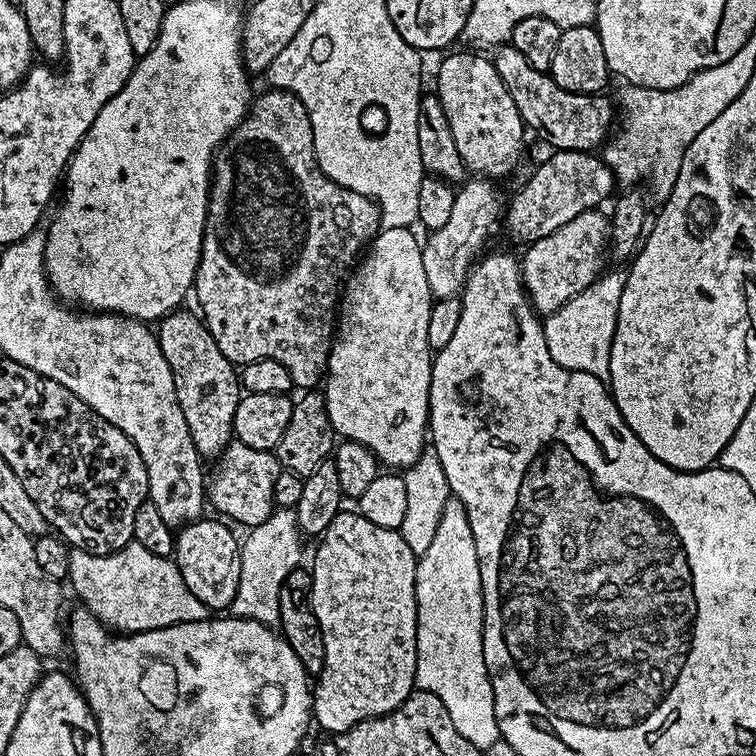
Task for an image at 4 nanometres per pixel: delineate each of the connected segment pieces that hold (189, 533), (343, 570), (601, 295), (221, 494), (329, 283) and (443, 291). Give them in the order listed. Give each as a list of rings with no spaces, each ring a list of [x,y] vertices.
[[[201,518],[192,524],[186,524],[174,536],[174,559],[186,586],[190,586],[190,594],[198,598],[198,602],[205,604],[209,610],[216,608],[231,609],[234,594],[238,594],[238,578],[240,577],[240,546],[241,541],[227,528],[229,525],[223,519],[208,520]]]
[[[341,510],[334,518],[334,522],[330,522],[330,526],[326,526],[324,535],[319,537],[316,548],[316,557],[310,563],[310,571],[312,574],[312,609],[320,623],[322,630],[322,638],[324,639],[324,649],[326,650],[326,662],[322,674],[315,681],[314,691],[312,692],[312,714],[315,723],[320,723],[325,728],[325,733],[335,734],[337,732],[345,732],[350,730],[350,726],[354,726],[363,720],[369,720],[375,716],[385,716],[387,712],[392,712],[401,704],[407,696],[412,695],[416,688],[416,635],[418,634],[418,610],[416,609],[416,565],[418,557],[410,550],[410,546],[406,546],[406,542],[400,536],[399,531],[394,528],[383,528],[382,526],[374,526],[374,522],[366,522],[366,518],[362,518],[359,511]]]
[[[598,278],[589,288],[570,298],[566,306],[551,312],[543,321],[544,341],[550,350],[550,358],[554,358],[554,362],[562,362],[563,368],[582,372],[584,366],[584,372],[592,374],[590,352],[610,352],[610,346],[614,342],[618,302],[621,298],[622,290],[608,290]]]
[[[233,439],[226,450],[218,457],[216,472],[209,471],[206,476],[206,500],[217,508],[221,517],[229,521],[237,520],[245,529],[258,526],[270,518],[277,507],[274,484],[282,471],[276,461],[275,451],[250,450],[240,440]]]
[[[267,91],[261,96],[259,93],[253,99],[243,122],[216,149],[212,162],[212,189],[208,191],[208,217],[196,271],[194,300],[196,296],[197,302],[200,303],[198,312],[204,325],[210,330],[214,342],[218,342],[218,350],[222,350],[222,354],[231,364],[243,366],[250,362],[258,362],[262,358],[270,358],[286,366],[286,370],[290,370],[290,378],[297,389],[312,390],[325,379],[328,371],[328,355],[332,349],[334,329],[338,323],[338,301],[342,296],[342,285],[350,269],[357,263],[358,257],[365,251],[366,245],[382,227],[380,207],[370,198],[354,194],[354,190],[346,190],[330,178],[326,178],[326,174],[322,174],[322,170],[316,165],[314,136],[310,130],[310,118],[306,114],[306,108],[302,106],[299,98],[290,92]]]
[[[468,178],[463,181],[459,185],[459,187],[456,188],[456,197],[454,198],[454,206],[452,209],[450,209],[450,218],[446,222],[446,226],[442,226],[442,230],[434,230],[433,232],[428,232],[426,238],[428,238],[428,241],[425,239],[422,244],[422,266],[426,270],[426,283],[429,284],[430,290],[432,291],[433,297],[437,301],[439,300],[446,300],[450,299],[452,297],[455,297],[457,293],[463,289],[464,281],[468,279],[468,274],[470,269],[473,267],[474,261],[472,259],[475,258],[476,255],[480,252],[480,247],[483,246],[484,243],[488,240],[488,227],[491,226],[492,223],[495,222],[496,219],[501,219],[502,216],[502,200],[500,204],[500,196],[498,193],[496,193],[496,188],[491,179],[488,178]]]

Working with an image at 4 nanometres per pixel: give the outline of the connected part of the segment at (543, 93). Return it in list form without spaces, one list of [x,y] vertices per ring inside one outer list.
[[[499,45],[492,61],[503,85],[525,125],[532,129],[555,151],[582,152],[599,149],[609,137],[615,118],[615,105],[603,93],[582,95],[563,90],[547,72],[535,70],[516,47]]]

